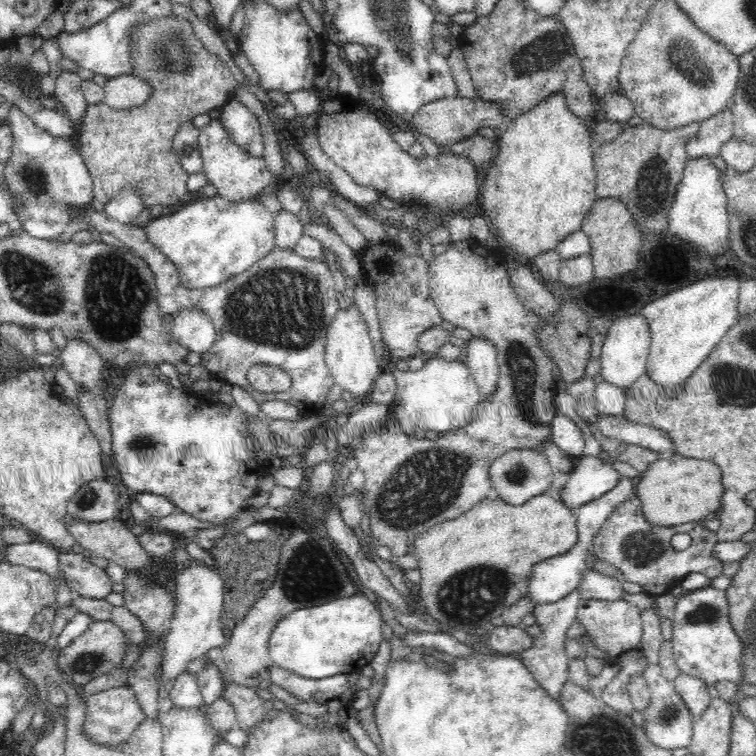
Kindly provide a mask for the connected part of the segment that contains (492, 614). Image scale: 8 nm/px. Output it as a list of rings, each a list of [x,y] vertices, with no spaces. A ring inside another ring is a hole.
[[[548,493],[518,506],[491,495],[462,516],[429,528],[413,542],[413,550],[421,573],[419,595],[430,621],[433,618],[471,635],[483,631],[503,609],[526,596],[530,575],[539,562],[568,552],[577,540],[572,508]]]

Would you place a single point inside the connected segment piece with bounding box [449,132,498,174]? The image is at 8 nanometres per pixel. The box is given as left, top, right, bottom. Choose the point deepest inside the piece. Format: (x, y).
(482, 151)

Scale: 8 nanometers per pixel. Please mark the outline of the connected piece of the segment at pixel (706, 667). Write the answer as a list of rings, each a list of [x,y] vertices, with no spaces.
[[[713,586],[698,590],[677,591],[677,603],[672,619],[673,654],[680,673],[715,685],[721,681],[744,684],[740,658],[744,654],[741,638],[729,621],[727,596],[724,590]]]

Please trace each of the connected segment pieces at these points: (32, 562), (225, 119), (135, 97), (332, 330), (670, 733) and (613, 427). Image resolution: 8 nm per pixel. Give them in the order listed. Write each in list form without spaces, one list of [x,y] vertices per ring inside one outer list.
[[[39,540],[26,544],[6,545],[1,552],[9,563],[44,571],[44,574],[59,579],[59,551],[50,544]]]
[[[231,98],[221,107],[219,118],[222,126],[230,133],[230,139],[251,157],[262,157],[265,146],[258,117],[238,99]]]
[[[132,75],[109,78],[104,85],[104,102],[122,110],[142,105],[152,96],[152,83]]]
[[[354,303],[346,310],[339,310],[327,331],[326,364],[334,377],[335,384],[341,386],[343,390],[351,392],[352,396],[357,399],[371,392],[377,376],[384,369],[381,359],[378,359],[374,353],[374,345],[372,345],[368,331],[366,320]]]
[[[649,663],[644,668],[643,677],[648,683],[651,693],[648,708],[640,712],[644,719],[645,734],[652,743],[666,750],[672,751],[674,748],[687,748],[691,744],[693,736],[694,721],[692,721],[692,713],[686,707],[686,703],[676,693],[673,682],[662,677],[661,673],[662,670],[659,664]]]
[[[602,415],[598,417],[596,425],[606,438],[613,438],[624,444],[635,444],[659,452],[662,456],[672,455],[673,440],[670,435],[648,425],[630,422],[624,415]]]

